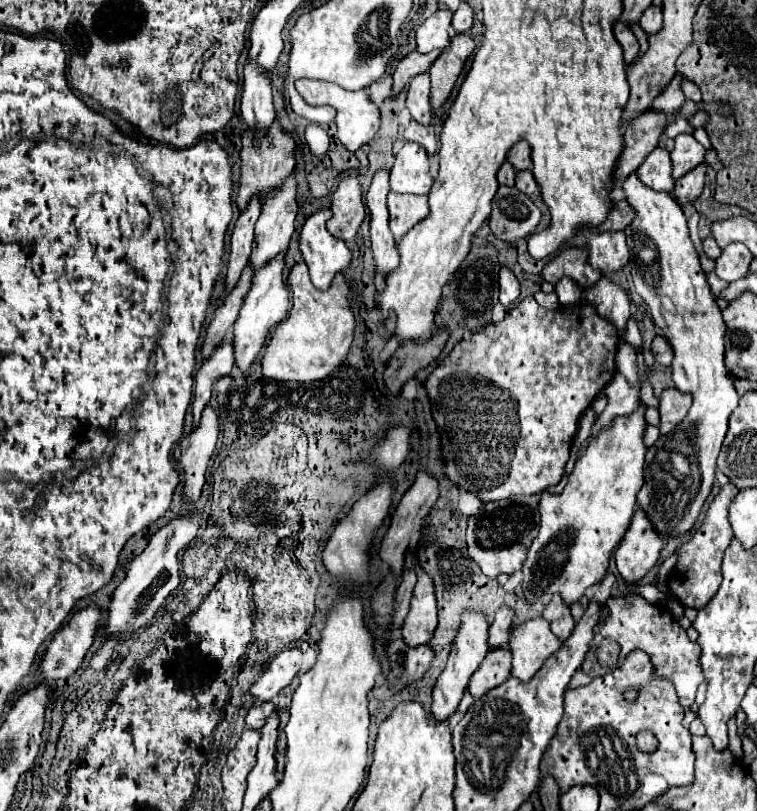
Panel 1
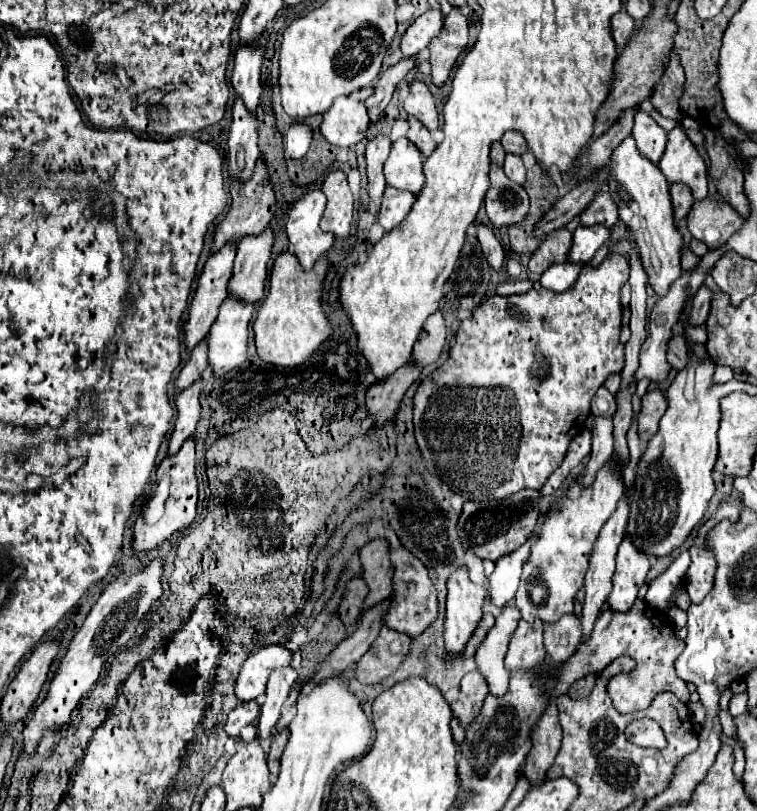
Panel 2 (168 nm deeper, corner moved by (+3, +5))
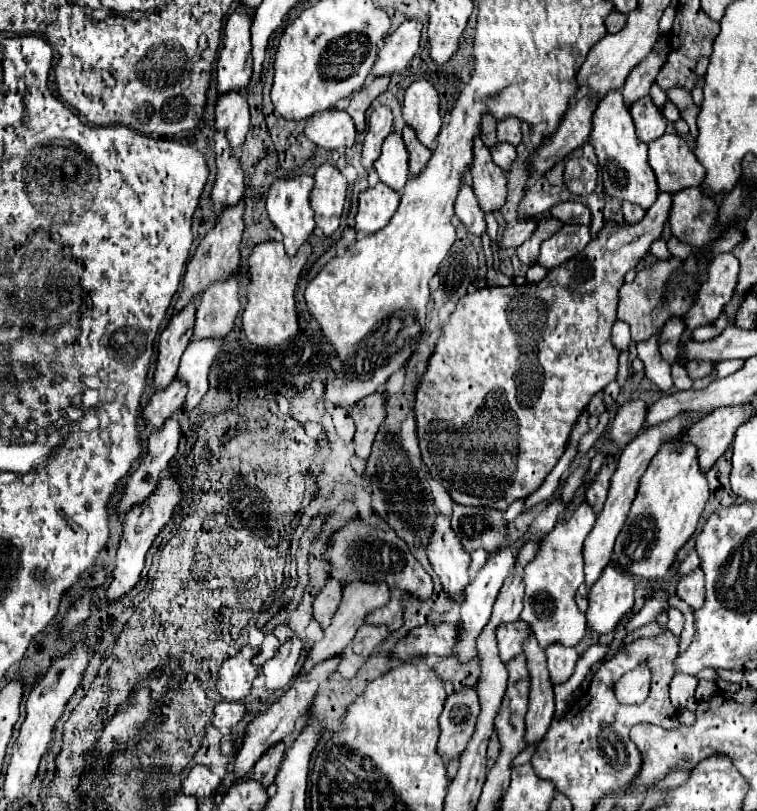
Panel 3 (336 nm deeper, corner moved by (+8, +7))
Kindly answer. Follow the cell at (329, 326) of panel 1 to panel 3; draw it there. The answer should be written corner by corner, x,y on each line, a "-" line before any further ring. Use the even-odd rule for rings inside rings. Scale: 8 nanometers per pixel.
264,242
258,244
248,260
250,268
250,286
248,286
248,304
242,314
242,330
246,338
260,348
272,348
284,344
288,338
296,336
300,326
298,326
298,312
296,312
296,284
300,278
300,272
312,254
312,246
304,244
302,252
298,256
290,258
280,242

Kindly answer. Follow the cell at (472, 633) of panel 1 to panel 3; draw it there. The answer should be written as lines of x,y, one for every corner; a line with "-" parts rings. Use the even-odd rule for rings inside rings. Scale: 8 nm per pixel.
438,514
434,524
434,536
430,540
428,548
428,560
438,574
444,592
450,596
454,604
464,602
464,590
470,584
468,566
470,566
470,554
464,552
460,540
450,528
450,522
446,516

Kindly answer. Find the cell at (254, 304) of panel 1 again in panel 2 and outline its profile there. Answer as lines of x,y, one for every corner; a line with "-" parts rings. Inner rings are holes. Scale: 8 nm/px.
227,298
215,324
207,334
209,368
219,378
247,360
247,328
253,316
255,304
235,302

